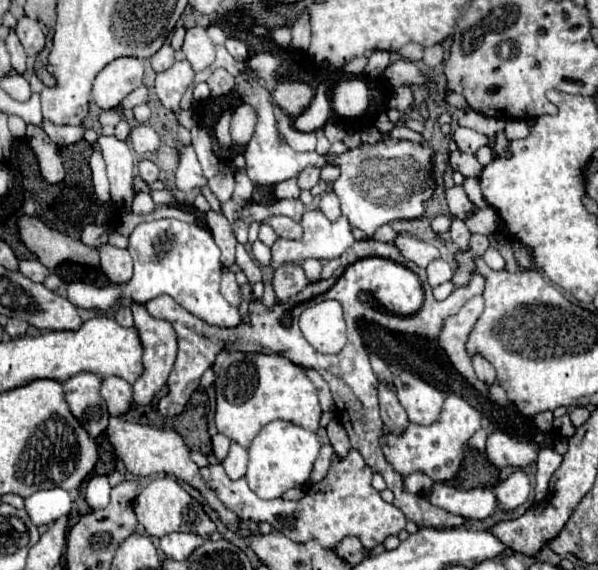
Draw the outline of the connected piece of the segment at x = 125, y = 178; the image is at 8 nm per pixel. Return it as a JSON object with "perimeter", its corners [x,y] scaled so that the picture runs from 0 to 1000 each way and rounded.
{"perimeter":[[[191,237],[164,244],[184,318],[184,342],[191,360],[204,370],[217,370],[224,332],[221,332],[221,300],[224,300],[224,268],[214,251],[197,247]]]}

